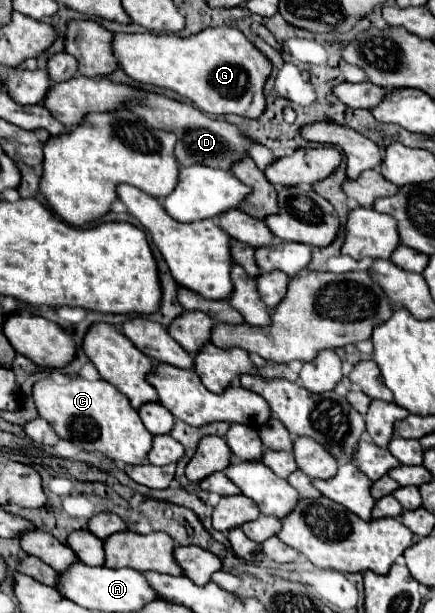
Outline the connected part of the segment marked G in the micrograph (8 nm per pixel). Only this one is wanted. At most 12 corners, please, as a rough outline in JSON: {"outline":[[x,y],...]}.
{"outline":[[236,27],[114,35],[136,83],[256,119],[272,63]]}

